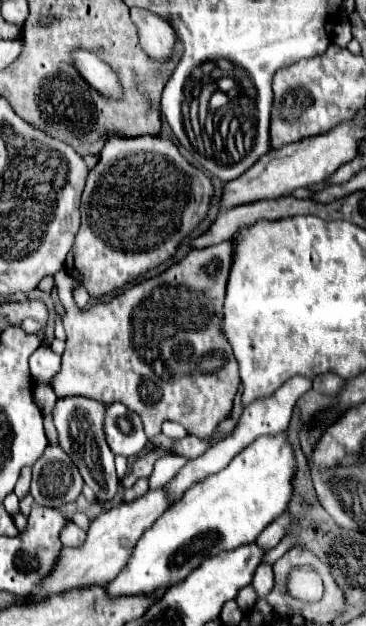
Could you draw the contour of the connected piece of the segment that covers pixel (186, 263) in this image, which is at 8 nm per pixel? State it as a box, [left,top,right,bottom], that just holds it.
[51,241,241,439]

